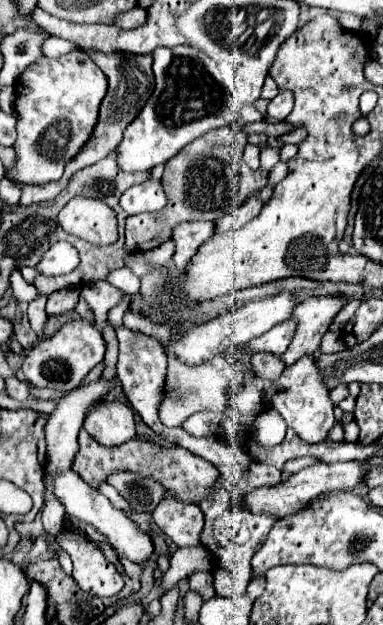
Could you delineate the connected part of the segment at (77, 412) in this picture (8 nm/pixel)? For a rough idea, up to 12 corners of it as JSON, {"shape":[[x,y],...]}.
{"shape":[[97,378],[59,400],[45,426],[47,466],[71,468],[87,408],[115,380]]}

